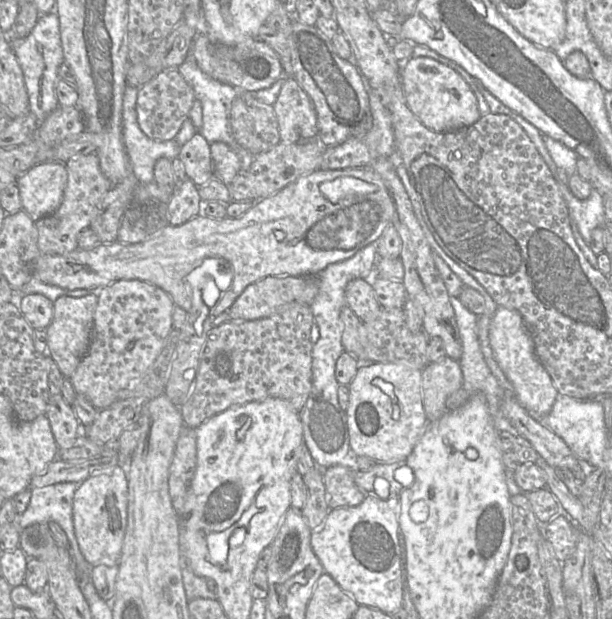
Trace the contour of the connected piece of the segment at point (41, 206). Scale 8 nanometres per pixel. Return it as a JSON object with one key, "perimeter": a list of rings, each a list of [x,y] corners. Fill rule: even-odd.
{"perimeter":[[[38,163],[19,175],[16,180],[22,210],[34,221],[54,213],[61,204],[67,183],[64,163]]]}

